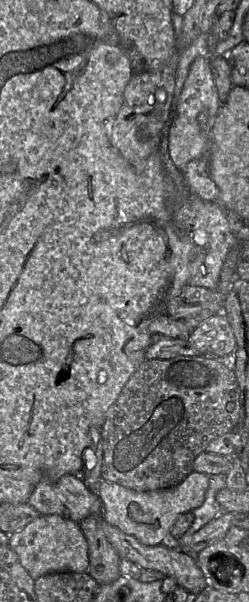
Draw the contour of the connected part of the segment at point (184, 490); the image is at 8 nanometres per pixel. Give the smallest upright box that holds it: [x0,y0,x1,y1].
[96,471,209,546]

